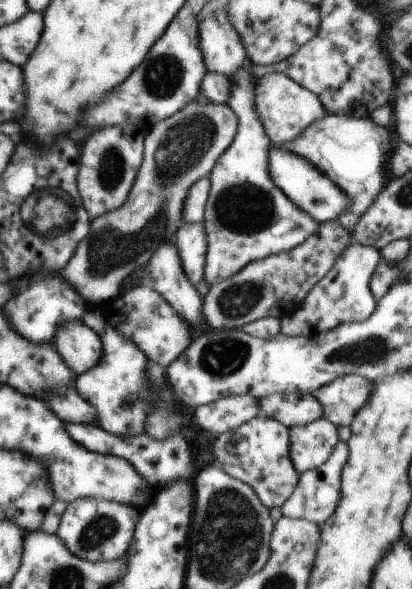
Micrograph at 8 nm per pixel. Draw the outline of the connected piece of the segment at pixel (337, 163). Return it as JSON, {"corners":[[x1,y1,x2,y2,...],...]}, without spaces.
{"corners":[[326,115,322,120,307,126,290,142,282,144,284,150,300,154,312,163,323,175,336,186,340,186,350,198,350,206,340,214,342,226,354,230,356,222,374,202,374,196,380,192,386,180,386,158,391,156,396,142,394,130,390,127,376,126,370,118,345,117,344,115]]}

